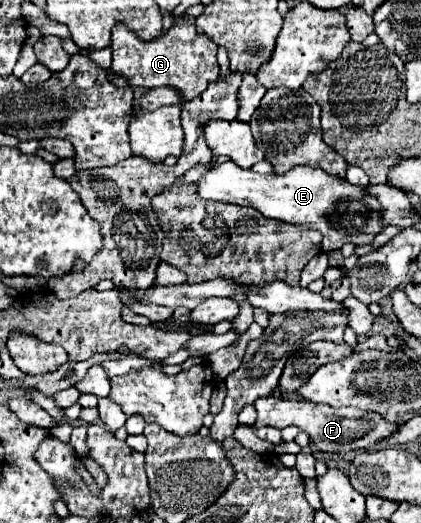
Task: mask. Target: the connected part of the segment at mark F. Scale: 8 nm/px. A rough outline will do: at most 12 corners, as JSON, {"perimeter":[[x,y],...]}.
{"perimeter":[[254,402],[260,426],[298,426],[320,452],[368,448],[400,424],[376,412]]}

